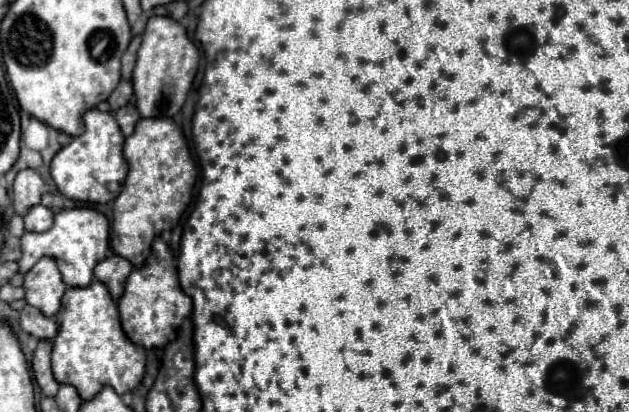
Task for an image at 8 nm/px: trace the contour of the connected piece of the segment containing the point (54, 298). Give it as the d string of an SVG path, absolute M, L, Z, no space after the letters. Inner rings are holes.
M43 257L25 275L25 299L35 309L41 309L47 317L53 317L61 307L61 297L67 285L61 279L59 267L51 257Z

